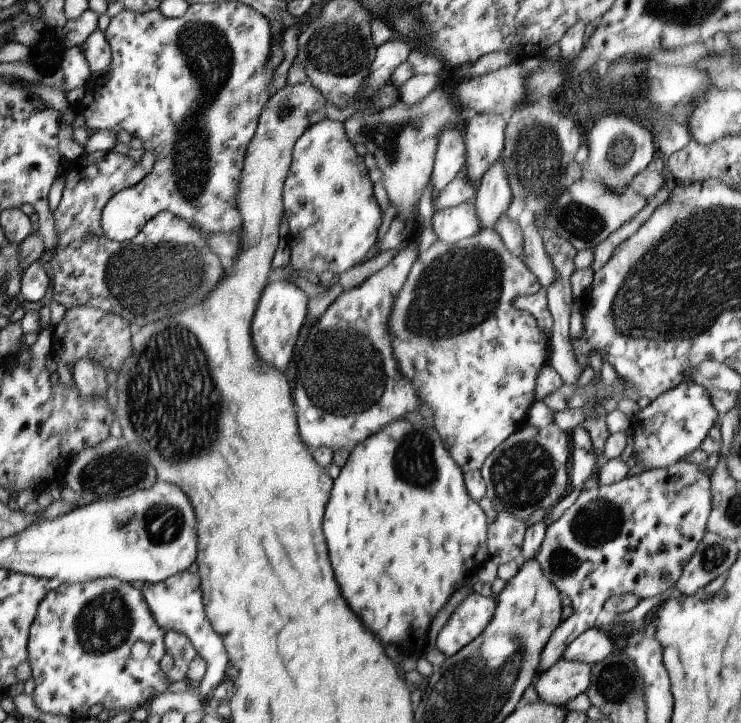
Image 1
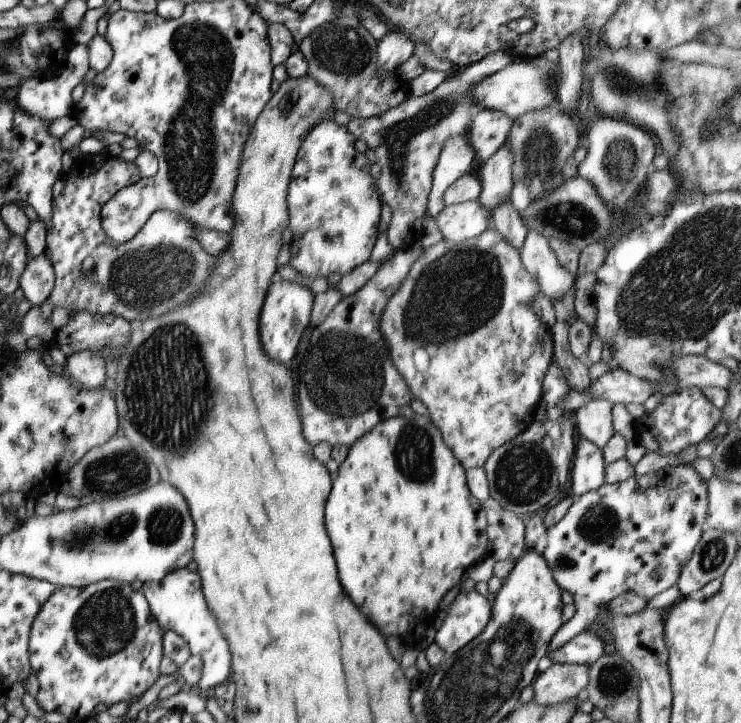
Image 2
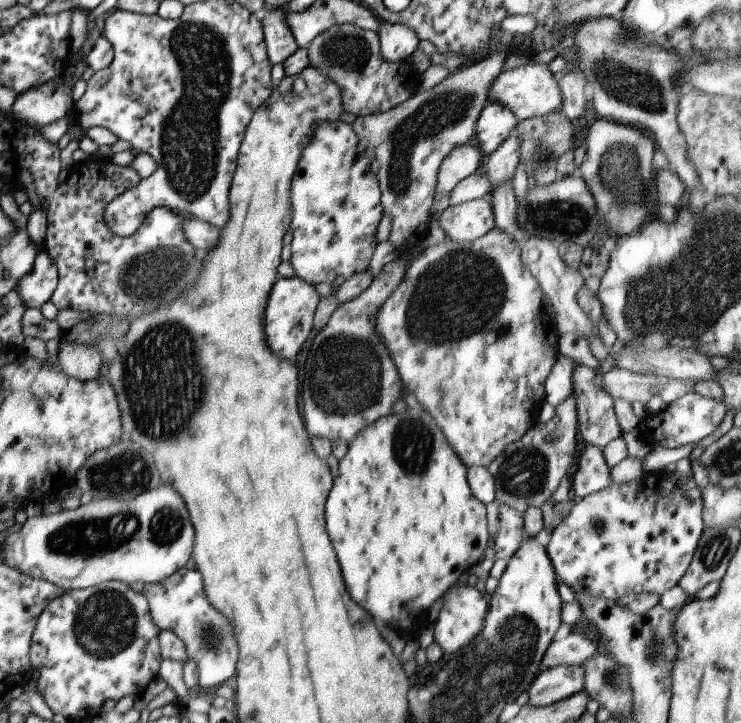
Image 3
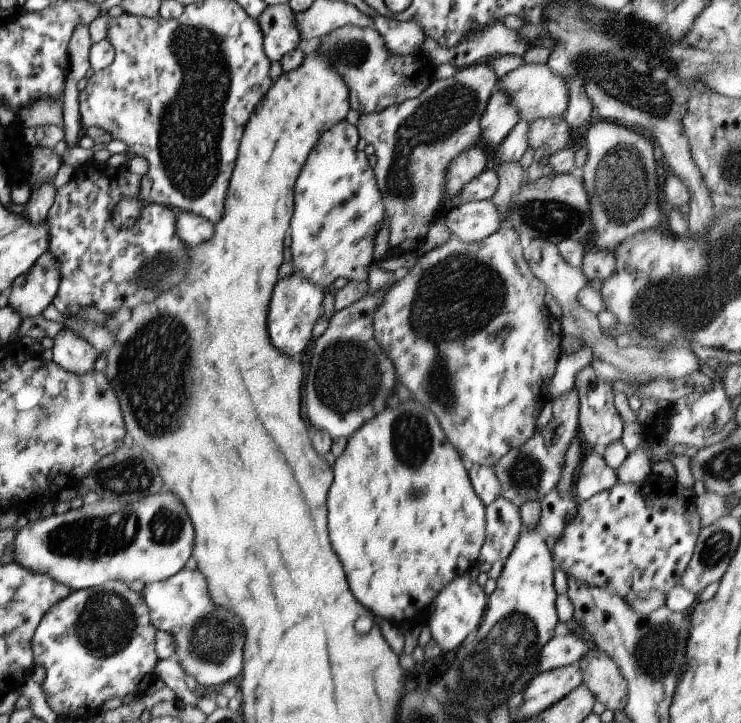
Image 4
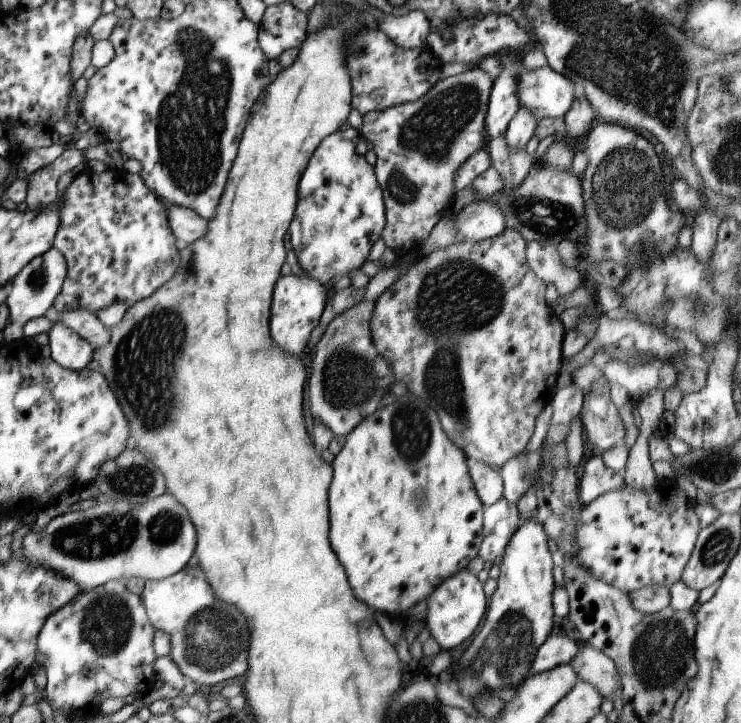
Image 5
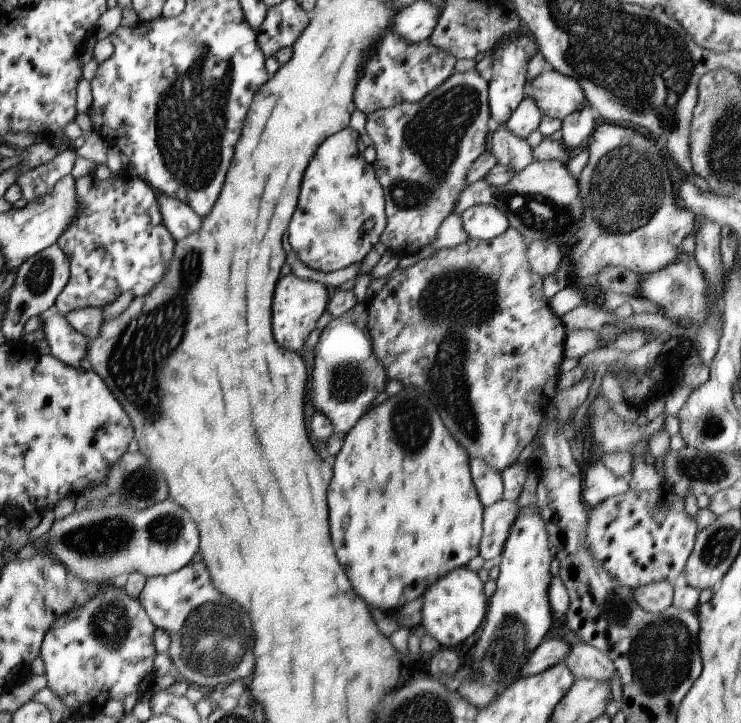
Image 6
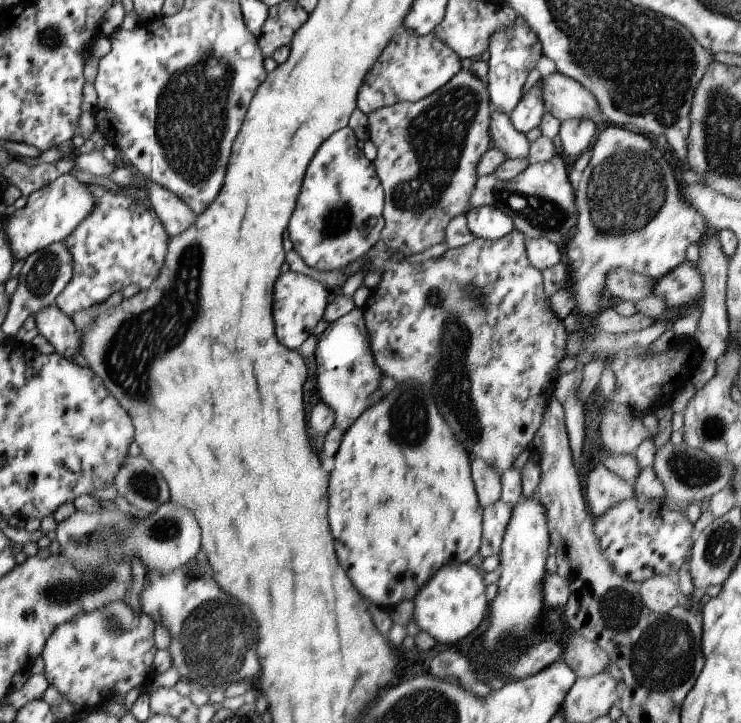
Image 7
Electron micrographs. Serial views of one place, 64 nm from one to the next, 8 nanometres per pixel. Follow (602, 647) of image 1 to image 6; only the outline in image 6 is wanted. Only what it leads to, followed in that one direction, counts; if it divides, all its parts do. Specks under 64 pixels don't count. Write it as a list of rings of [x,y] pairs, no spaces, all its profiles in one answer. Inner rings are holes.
[[[543,638],[543,642],[533,650],[531,658],[525,662],[525,666],[519,672],[519,678],[537,676],[555,664],[563,664],[565,658],[571,652],[571,644],[559,638]]]

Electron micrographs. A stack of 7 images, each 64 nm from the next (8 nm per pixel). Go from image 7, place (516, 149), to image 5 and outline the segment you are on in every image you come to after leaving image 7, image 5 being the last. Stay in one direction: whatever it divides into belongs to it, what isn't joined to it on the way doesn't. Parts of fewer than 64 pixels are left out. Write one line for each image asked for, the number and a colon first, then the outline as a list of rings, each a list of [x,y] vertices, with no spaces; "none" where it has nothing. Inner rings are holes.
5: [[[505,138],[489,140],[485,144],[485,150],[491,156],[491,168],[497,170],[497,176],[503,180],[503,192],[515,190],[529,174],[529,168],[533,164],[531,156],[527,158],[525,148],[523,150],[511,150],[505,144]]]
6: [[[505,124],[491,126],[487,150],[493,154],[499,166],[511,170],[511,178],[523,172],[529,164],[533,164],[533,152],[527,142],[513,136]]]

